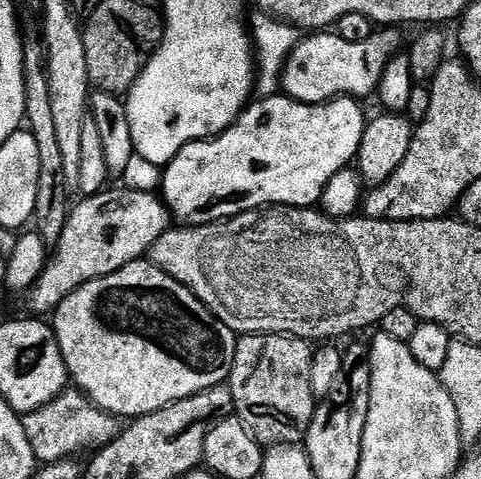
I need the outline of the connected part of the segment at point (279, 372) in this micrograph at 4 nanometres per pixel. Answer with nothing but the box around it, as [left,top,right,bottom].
[245,335,319,432]

